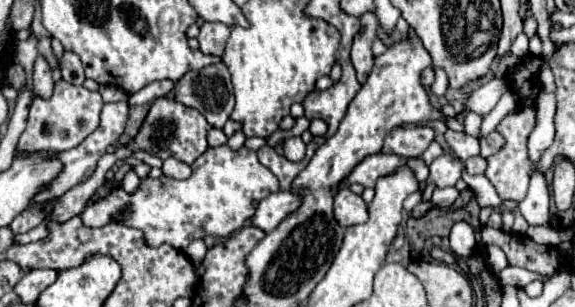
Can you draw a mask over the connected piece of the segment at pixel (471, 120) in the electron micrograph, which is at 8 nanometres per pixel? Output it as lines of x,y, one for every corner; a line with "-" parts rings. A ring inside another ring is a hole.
468,113
466,115
466,119
464,119
464,129
466,129
466,133
468,135
472,135
472,137
480,137
480,123
482,123
482,117
478,115
478,113

